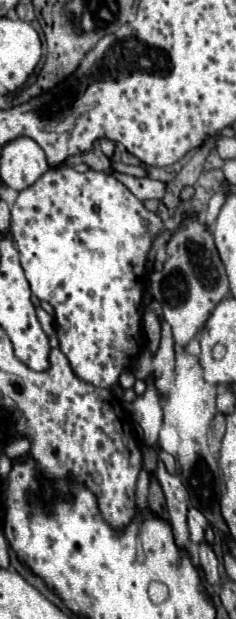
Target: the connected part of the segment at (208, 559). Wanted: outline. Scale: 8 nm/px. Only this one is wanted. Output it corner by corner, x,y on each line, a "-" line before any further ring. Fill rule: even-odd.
206,542
200,544
200,566
204,570
204,576
206,576
208,584
216,586
218,584
218,578
220,578
220,572
218,572
218,566
220,564
218,564
218,558
216,558
212,546
206,544

